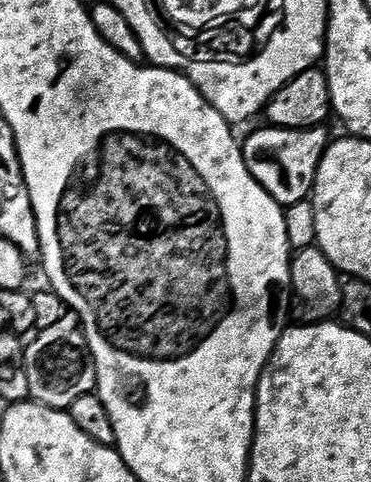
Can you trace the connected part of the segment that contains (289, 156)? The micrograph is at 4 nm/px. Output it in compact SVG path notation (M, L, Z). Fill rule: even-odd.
M263 125L260 131L242 140L243 156L249 173L285 209L304 202L314 189L321 157L327 152L327 129L320 125L298 131Z

